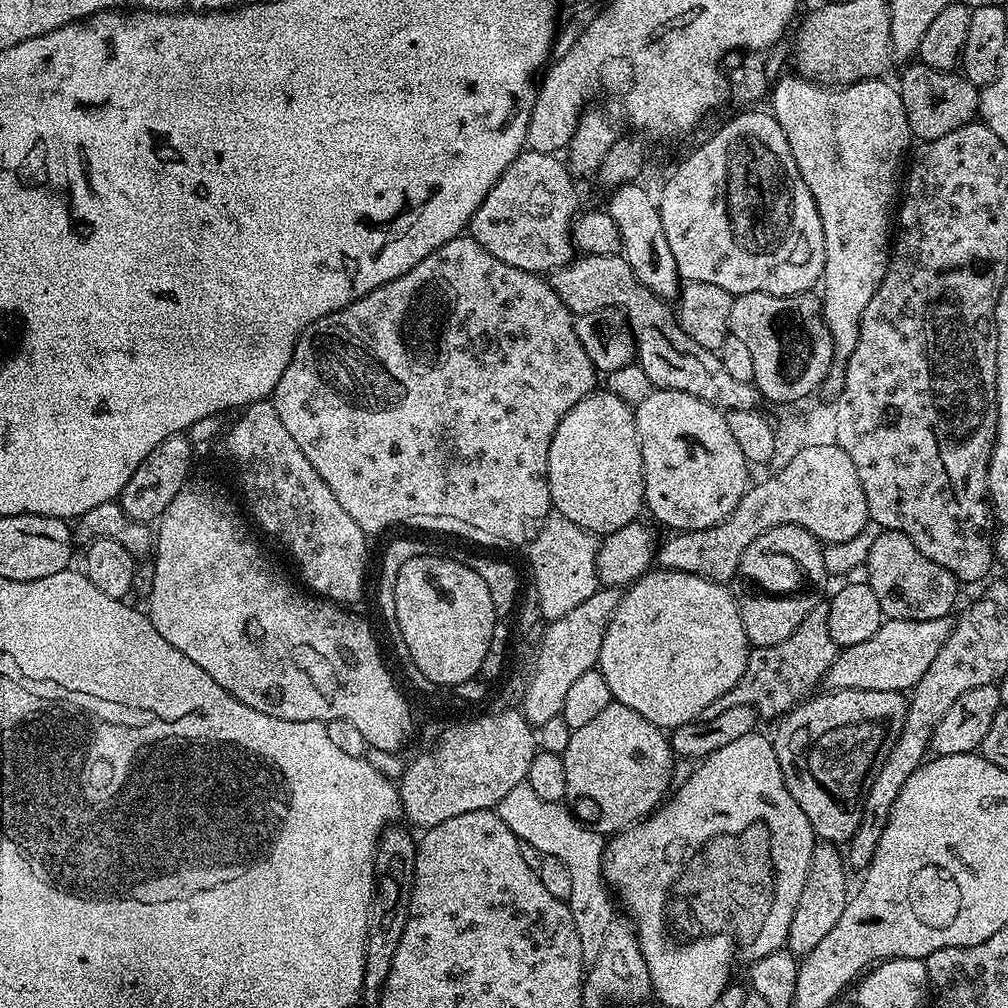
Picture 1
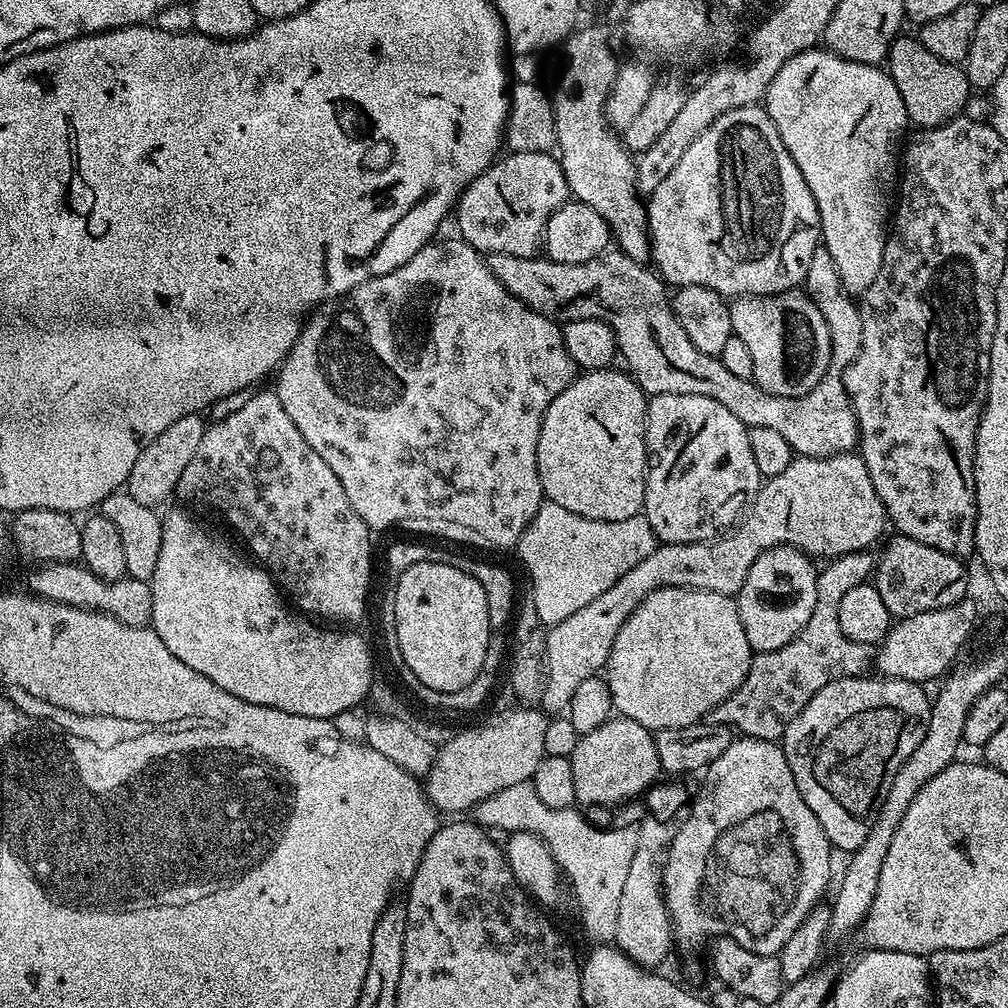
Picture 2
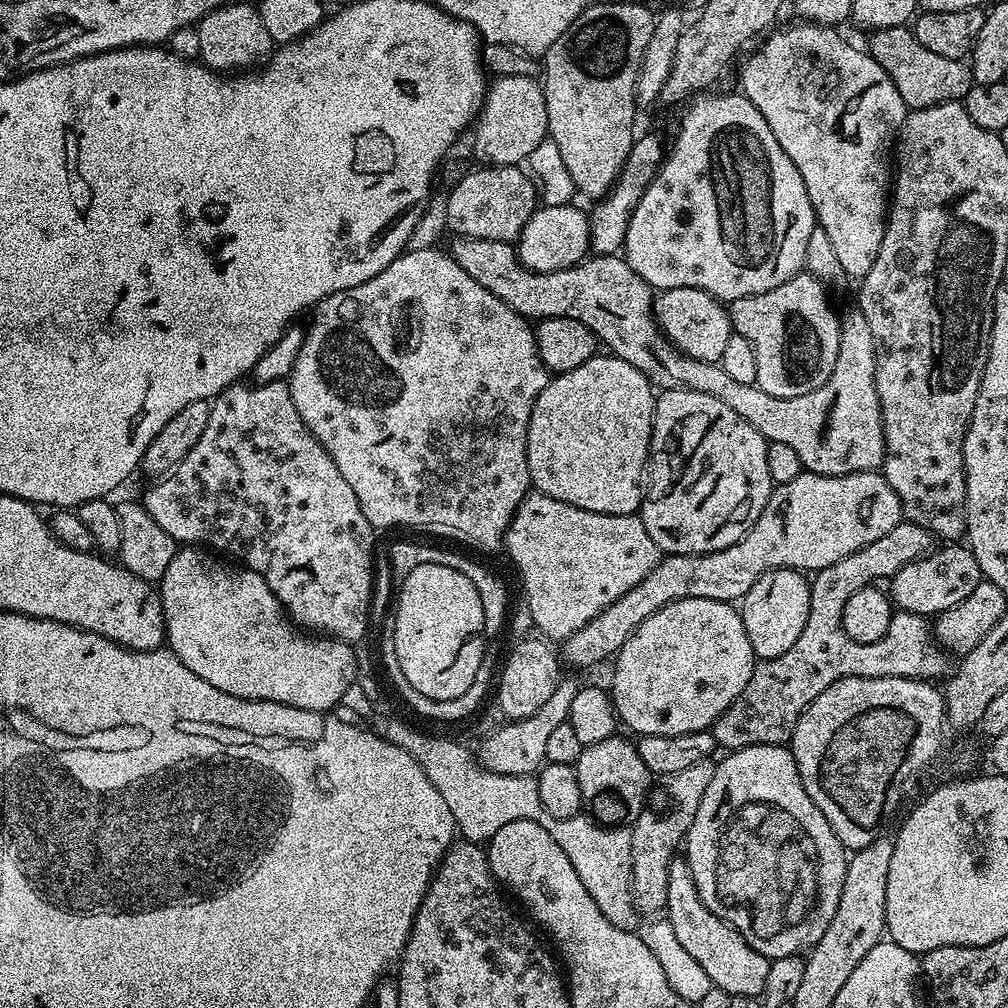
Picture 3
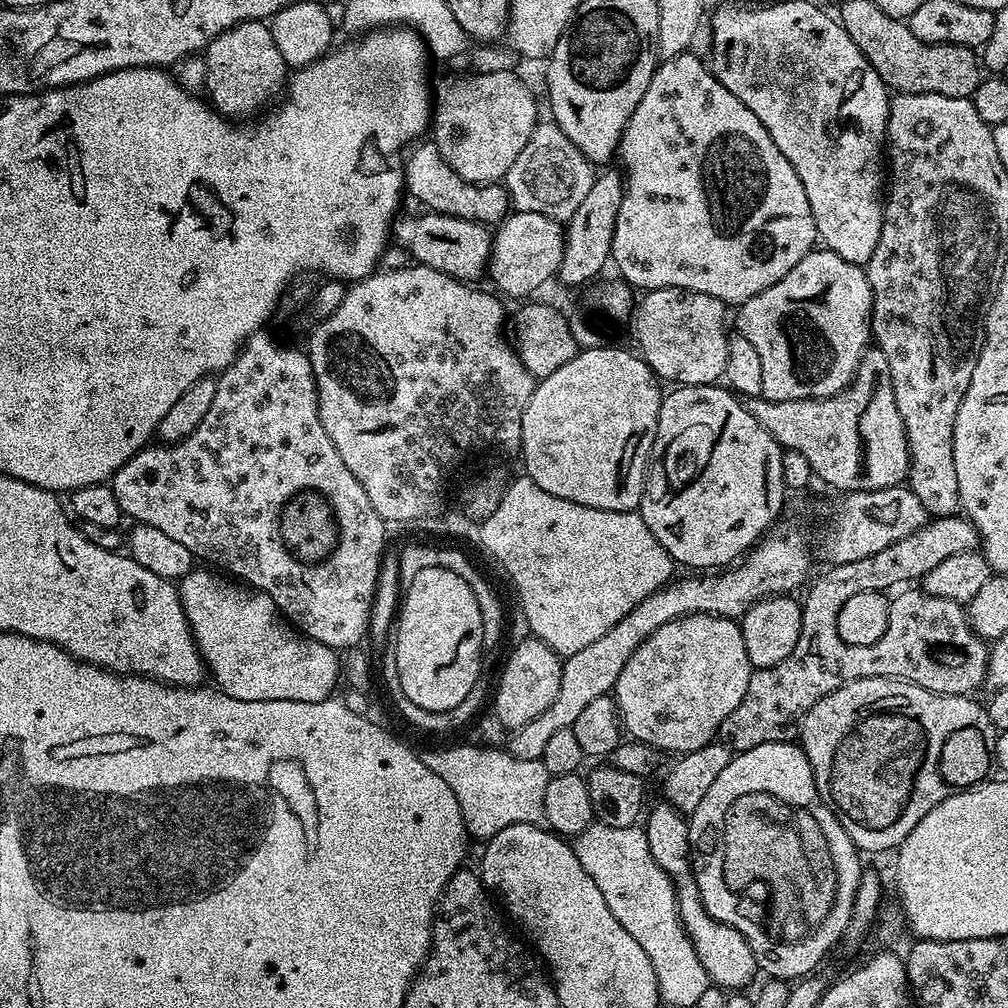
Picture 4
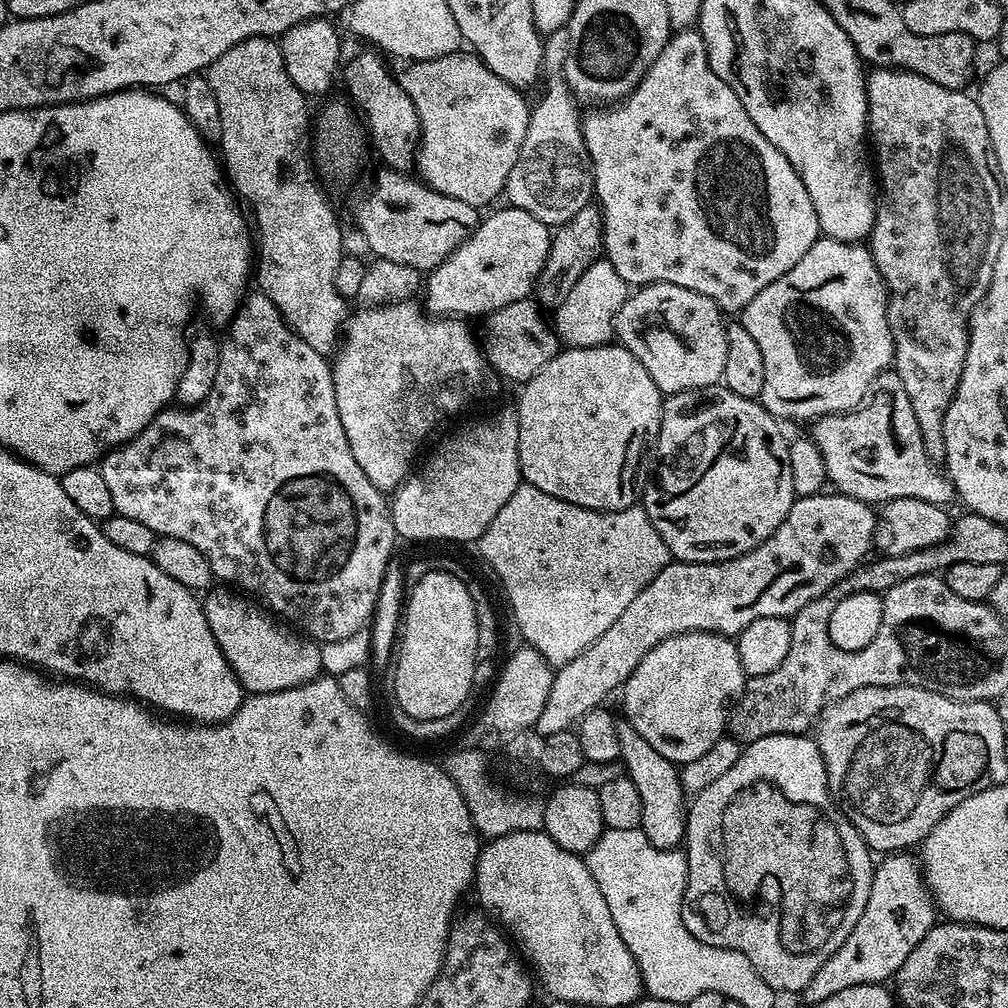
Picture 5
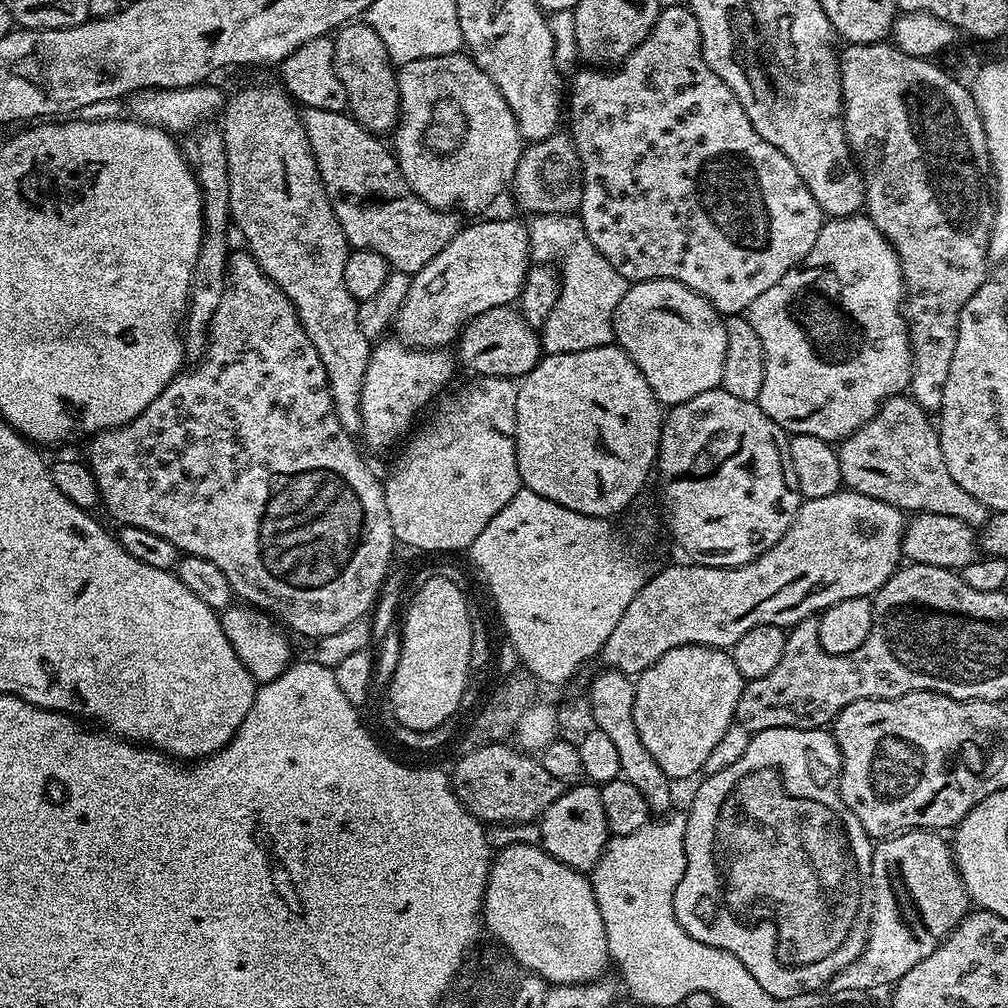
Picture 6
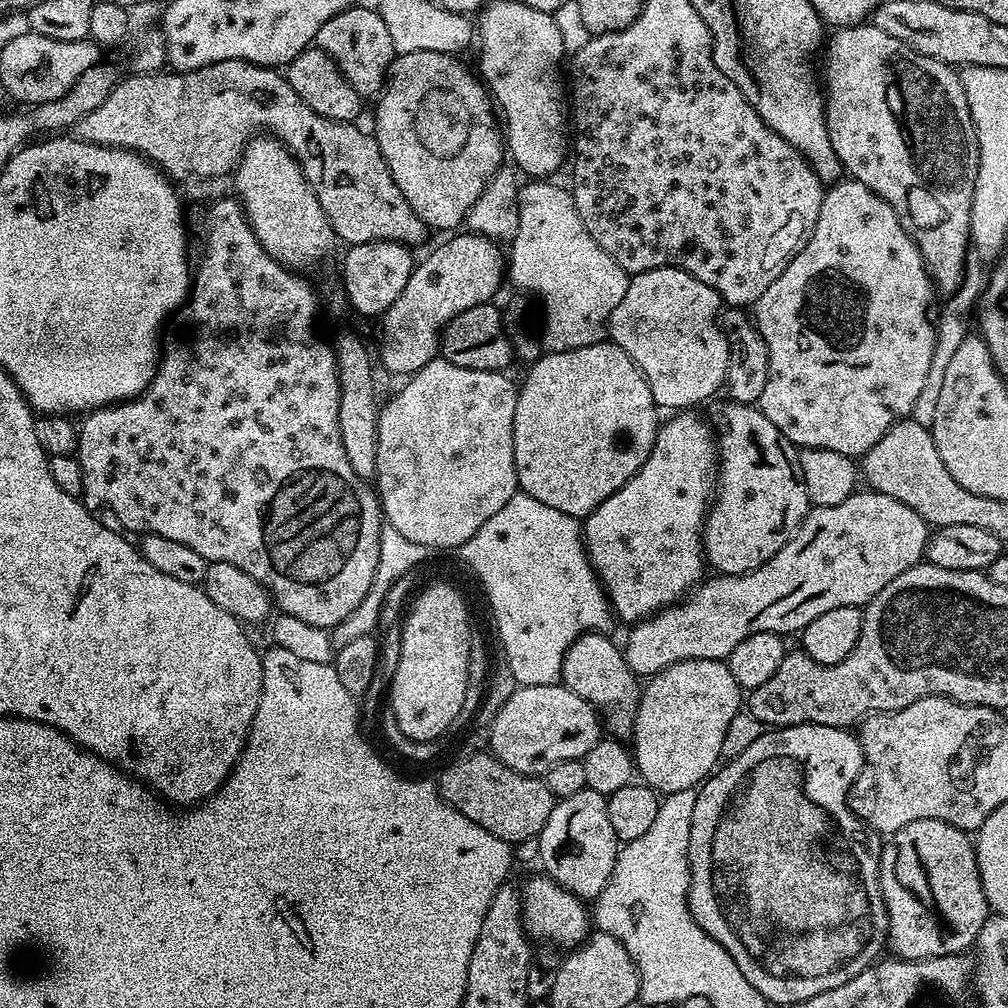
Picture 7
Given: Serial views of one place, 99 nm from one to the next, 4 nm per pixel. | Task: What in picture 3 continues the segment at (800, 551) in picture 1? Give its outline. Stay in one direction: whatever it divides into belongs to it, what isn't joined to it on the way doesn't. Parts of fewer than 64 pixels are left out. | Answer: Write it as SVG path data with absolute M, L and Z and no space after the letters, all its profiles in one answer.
M773 568L764 572L758 582L750 586L739 609L746 626L746 638L750 638L757 660L778 658L778 654L786 654L786 650L798 642L802 626L806 626L806 618L810 614L809 577L794 568Z

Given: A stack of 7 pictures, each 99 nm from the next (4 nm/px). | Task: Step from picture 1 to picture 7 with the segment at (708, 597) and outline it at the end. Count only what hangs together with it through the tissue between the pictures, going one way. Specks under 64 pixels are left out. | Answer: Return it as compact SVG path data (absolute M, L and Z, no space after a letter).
M683 660L651 677L643 685L640 702L636 705L636 724L630 737L631 743L636 743L634 768L639 779L660 794L696 788L721 763L722 737L741 708L742 689L734 682L734 674L730 674L725 661Z

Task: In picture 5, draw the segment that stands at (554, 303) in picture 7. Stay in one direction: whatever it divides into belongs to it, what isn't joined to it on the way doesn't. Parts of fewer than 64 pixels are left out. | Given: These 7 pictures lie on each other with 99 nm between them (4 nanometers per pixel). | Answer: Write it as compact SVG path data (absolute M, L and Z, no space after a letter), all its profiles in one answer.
M596 259L578 282L571 287L570 294L554 309L554 327L561 345L569 348L603 348L613 343L616 335L616 315L630 295L630 285L614 270L608 259Z

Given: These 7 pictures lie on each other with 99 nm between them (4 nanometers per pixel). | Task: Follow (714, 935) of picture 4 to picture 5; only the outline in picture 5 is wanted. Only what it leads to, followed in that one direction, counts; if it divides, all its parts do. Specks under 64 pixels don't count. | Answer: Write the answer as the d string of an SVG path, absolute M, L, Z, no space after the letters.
M617 719L618 746L620 760L624 763L624 771L630 782L634 782L634 790L638 790L638 798L642 798L642 818L640 829L650 838L650 842L659 848L674 848L683 845L684 834L688 830L688 808L686 807L686 793L680 785L680 768L671 764L630 722Z

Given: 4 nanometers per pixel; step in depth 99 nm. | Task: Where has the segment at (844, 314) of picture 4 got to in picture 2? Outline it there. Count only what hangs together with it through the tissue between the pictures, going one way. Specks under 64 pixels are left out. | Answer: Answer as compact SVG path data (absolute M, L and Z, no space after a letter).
M803 291L773 296L738 296L729 303L732 335L742 338L754 357L752 379L762 390L779 396L806 394L828 373L832 343L826 318Z

